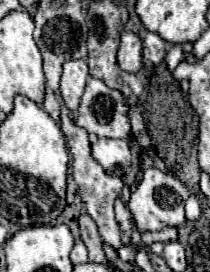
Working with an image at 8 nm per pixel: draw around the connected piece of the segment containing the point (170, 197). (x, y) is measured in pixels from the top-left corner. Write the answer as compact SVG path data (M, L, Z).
M156 167L144 169L140 185L132 191L130 211L134 215L138 231L160 231L164 227L178 227L184 223L184 201L188 199L186 185L176 179L168 171L160 171Z

